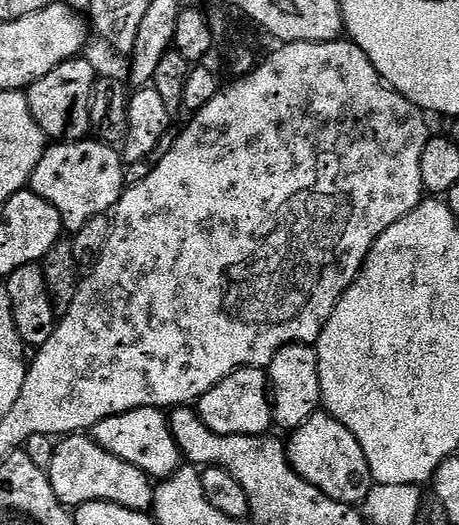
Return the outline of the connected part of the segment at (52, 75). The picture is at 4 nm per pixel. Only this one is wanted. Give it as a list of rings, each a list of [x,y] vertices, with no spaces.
[[[74,58],[55,66],[27,90],[31,114],[50,141],[84,140],[90,135],[89,107],[99,72],[93,69],[91,61],[85,59]]]

